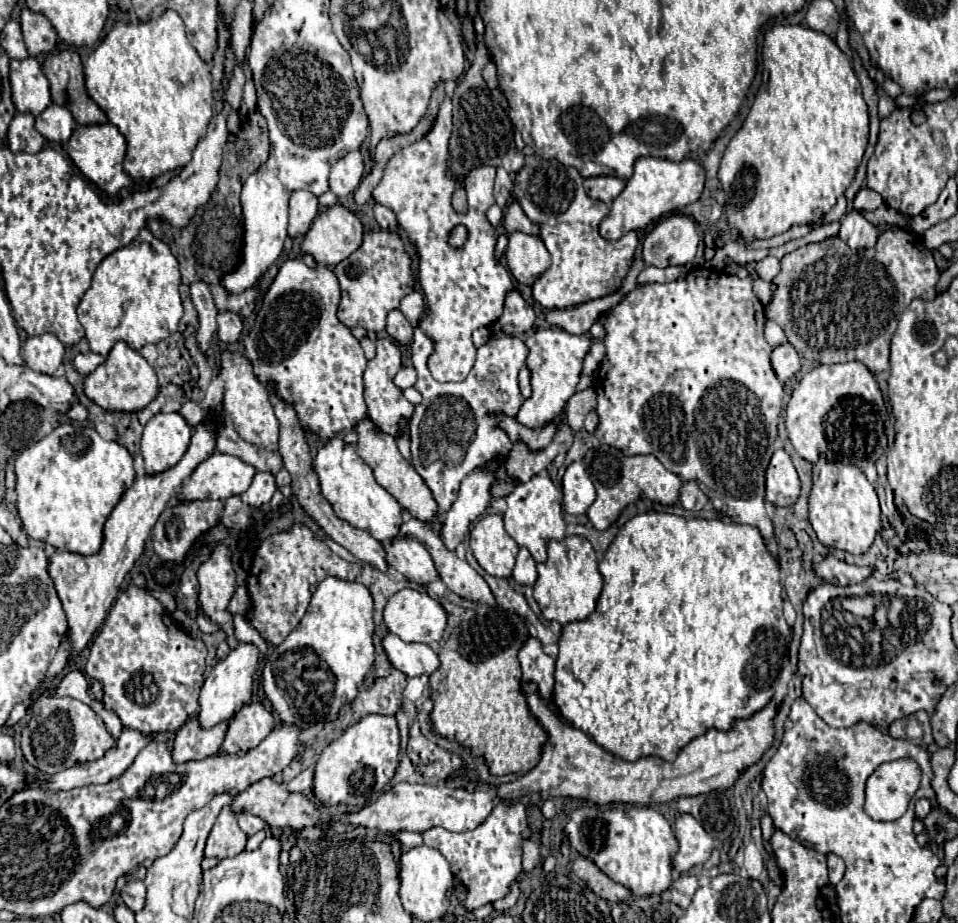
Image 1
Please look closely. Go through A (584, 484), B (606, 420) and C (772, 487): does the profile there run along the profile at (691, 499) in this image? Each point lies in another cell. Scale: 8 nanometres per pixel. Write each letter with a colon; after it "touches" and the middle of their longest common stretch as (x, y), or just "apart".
A: apart
B: touches (698, 484)
C: apart

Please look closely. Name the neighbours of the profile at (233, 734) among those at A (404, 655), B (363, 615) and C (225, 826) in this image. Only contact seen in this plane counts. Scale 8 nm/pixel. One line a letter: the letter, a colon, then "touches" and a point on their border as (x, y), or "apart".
A: apart
B: touches (273, 712)
C: apart

